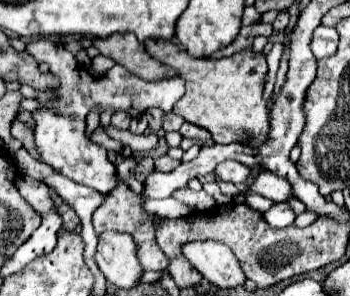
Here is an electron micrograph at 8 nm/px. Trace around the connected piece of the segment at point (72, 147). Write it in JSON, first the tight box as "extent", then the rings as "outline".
{"extent":[25,38,183,192],"outline":[[[39,38],[27,44],[25,48],[37,62],[47,62],[51,68],[51,74],[59,80],[59,86],[55,88],[55,100],[49,100],[43,104],[43,108],[35,110],[31,116],[35,120],[35,146],[41,154],[41,160],[51,164],[55,170],[59,170],[63,176],[71,178],[73,182],[79,182],[83,186],[91,186],[99,192],[111,192],[117,182],[116,169],[108,157],[105,148],[92,143],[85,138],[85,116],[97,108],[99,112],[111,108],[113,112],[125,112],[129,116],[143,114],[149,108],[161,108],[163,112],[171,112],[175,102],[183,96],[183,80],[181,78],[165,78],[165,80],[141,80],[135,74],[127,72],[123,66],[115,64],[103,78],[91,76],[87,70],[83,70],[75,56],[65,50],[57,48],[57,38]]]}

